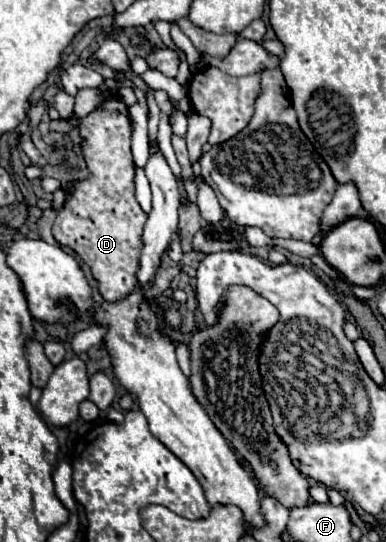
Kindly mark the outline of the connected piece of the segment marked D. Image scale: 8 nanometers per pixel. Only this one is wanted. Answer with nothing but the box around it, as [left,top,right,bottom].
[53,94,147,300]

